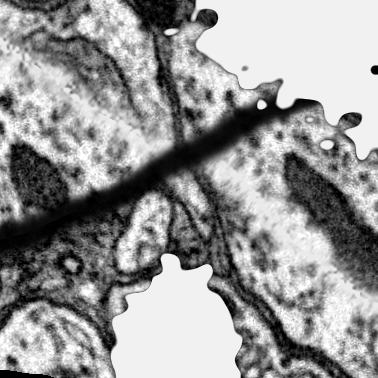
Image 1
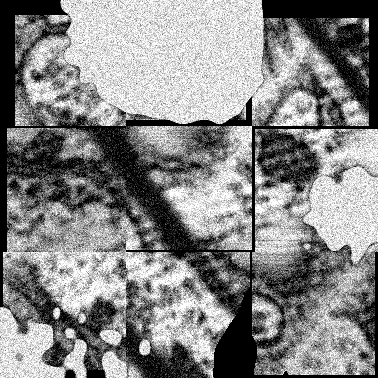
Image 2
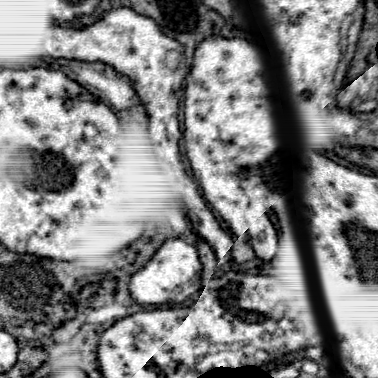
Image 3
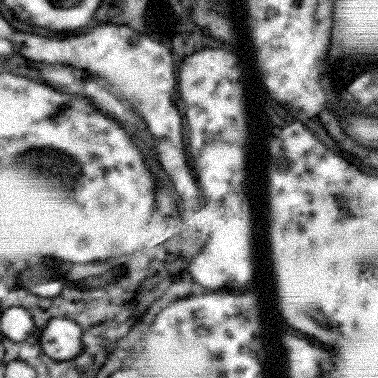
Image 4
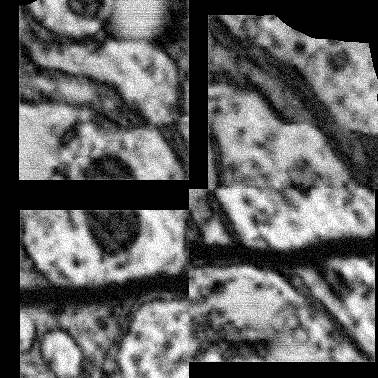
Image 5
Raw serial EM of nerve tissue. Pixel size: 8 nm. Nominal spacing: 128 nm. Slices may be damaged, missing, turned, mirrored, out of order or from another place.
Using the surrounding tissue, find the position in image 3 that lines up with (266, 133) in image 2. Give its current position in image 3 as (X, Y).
(5, 140)

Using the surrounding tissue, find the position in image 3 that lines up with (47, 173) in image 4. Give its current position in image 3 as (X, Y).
(64, 176)

